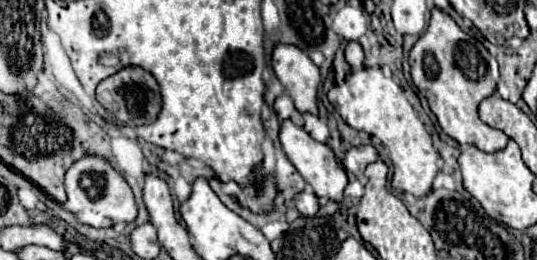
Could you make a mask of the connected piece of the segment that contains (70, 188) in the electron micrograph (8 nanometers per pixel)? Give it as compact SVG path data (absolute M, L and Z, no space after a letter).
M84 157L66 171L66 193L68 201L62 207L66 207L66 211L70 211L80 223L96 229L112 227L116 223L132 223L138 215L130 185L108 161L100 157Z

